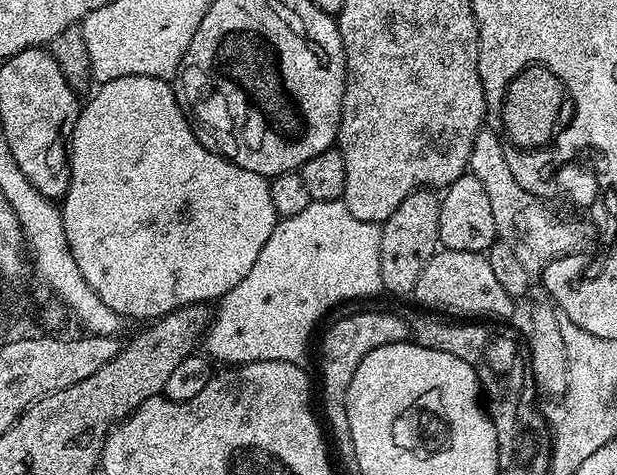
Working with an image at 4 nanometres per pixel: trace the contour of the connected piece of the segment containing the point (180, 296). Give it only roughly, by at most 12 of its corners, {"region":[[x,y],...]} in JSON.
{"region":[[167,80],[79,110],[60,206],[96,297],[221,299],[279,220]]}

